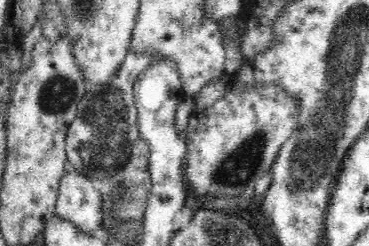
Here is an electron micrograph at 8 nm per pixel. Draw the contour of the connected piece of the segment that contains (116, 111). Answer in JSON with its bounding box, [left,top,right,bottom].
[66,52,159,181]

